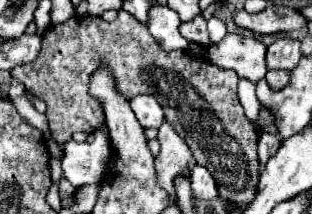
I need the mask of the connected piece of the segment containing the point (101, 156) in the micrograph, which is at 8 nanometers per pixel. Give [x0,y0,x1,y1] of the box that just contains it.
[62,124,110,188]

